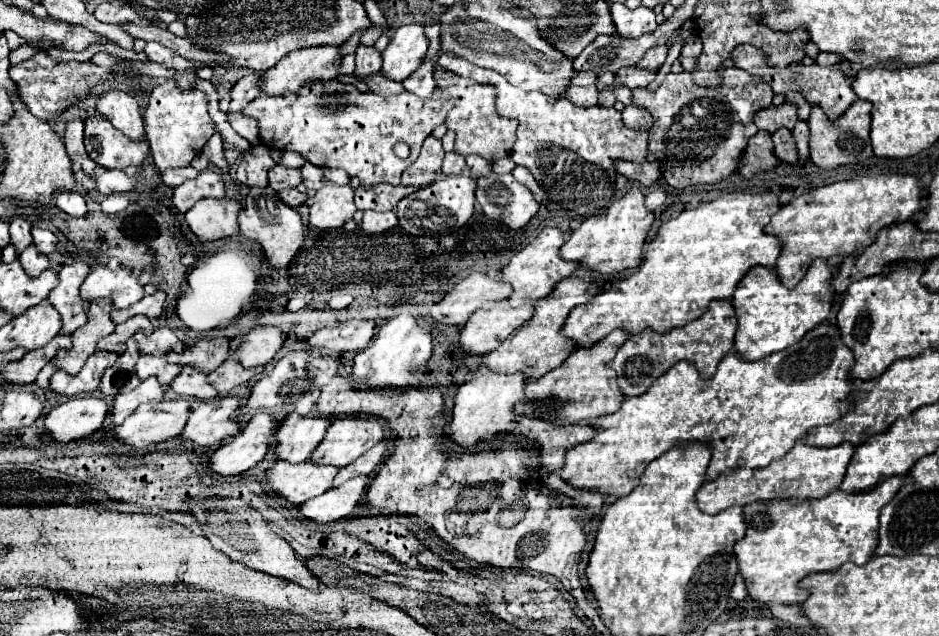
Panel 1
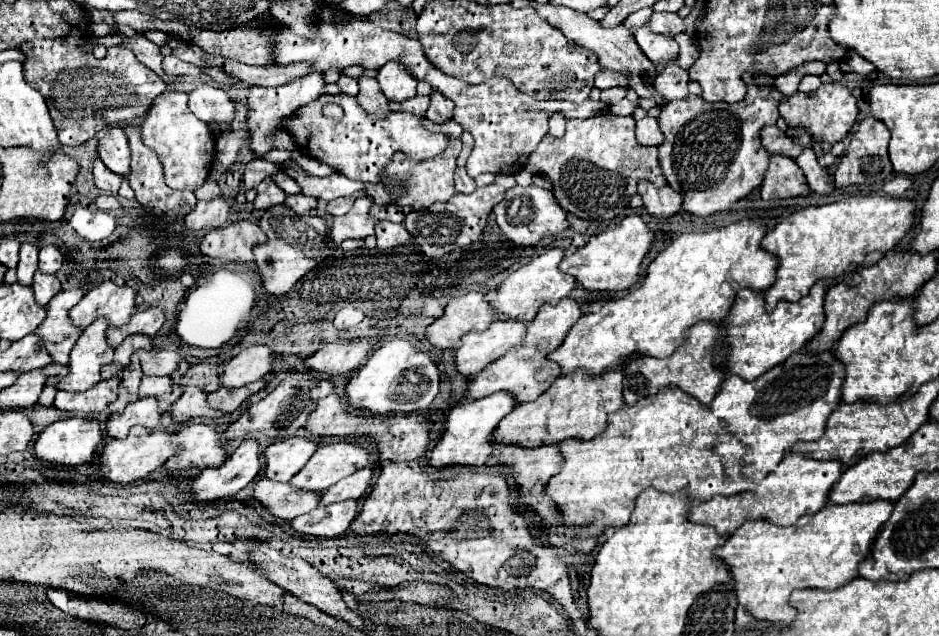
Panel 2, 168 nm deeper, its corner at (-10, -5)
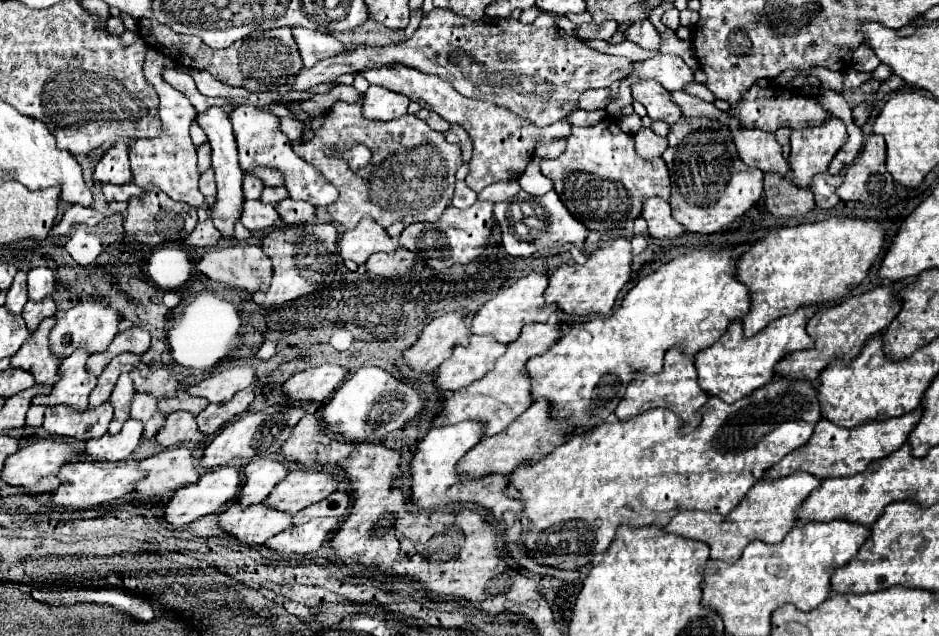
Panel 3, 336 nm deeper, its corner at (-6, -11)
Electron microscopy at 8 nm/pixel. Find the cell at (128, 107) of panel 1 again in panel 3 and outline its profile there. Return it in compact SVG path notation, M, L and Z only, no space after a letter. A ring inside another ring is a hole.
M157 188L153 192L147 192L139 200L131 200L127 206L127 214L123 218L123 230L133 240L149 246L163 242L181 242L195 228L195 224L197 224L197 208L183 202L173 202L169 196L163 196L163 192L159 192Z

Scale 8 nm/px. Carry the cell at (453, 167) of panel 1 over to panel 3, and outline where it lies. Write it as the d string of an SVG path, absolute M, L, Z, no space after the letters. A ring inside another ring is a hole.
M457 180L457 186L455 186L455 194L453 194L453 200L451 200L451 206L455 208L469 208L477 202L477 194L463 182L463 180Z

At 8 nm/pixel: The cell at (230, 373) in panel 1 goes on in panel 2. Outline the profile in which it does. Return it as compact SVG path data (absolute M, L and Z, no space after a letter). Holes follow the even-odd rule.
M257 380L253 384L247 384L247 386L241 386L241 388L219 388L217 392L211 392L207 396L209 404L213 408L219 408L221 412L233 412L237 410L249 396L257 394L261 388L265 388L265 380Z

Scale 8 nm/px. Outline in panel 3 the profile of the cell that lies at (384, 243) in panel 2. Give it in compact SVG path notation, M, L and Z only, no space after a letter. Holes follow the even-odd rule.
M397 248L395 256L387 256L385 252L371 254L365 262L367 274L377 278L401 278L409 274L409 270L415 266L415 252L409 252L405 248Z

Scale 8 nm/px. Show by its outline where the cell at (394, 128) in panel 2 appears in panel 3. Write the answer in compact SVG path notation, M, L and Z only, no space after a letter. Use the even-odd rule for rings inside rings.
M359 144L359 146L351 148L351 150L341 152L341 156L349 162L351 168L359 170L359 168L363 168L363 166L369 164L369 160L371 160L371 150L369 150L369 148L363 148L363 144Z

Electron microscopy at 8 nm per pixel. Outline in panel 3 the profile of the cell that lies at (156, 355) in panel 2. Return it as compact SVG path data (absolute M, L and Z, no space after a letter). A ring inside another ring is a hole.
M157 366L145 378L139 374L139 370L133 370L131 380L133 380L133 386L137 392L147 392L147 394L155 396L157 400L173 398L179 388L179 384L173 382L173 378L165 366Z

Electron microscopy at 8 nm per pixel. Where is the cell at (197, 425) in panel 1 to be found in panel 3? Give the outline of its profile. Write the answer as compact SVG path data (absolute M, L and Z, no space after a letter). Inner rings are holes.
M183 444L141 460L139 470L145 470L145 478L135 484L135 490L147 496L165 496L169 490L175 492L199 480L197 460Z

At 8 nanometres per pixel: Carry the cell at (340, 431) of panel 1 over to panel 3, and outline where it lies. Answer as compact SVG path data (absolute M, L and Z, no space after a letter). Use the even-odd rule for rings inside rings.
M291 472L271 490L263 504L273 510L297 514L299 510L327 498L339 488L339 484L341 482L337 482L331 474L323 472Z

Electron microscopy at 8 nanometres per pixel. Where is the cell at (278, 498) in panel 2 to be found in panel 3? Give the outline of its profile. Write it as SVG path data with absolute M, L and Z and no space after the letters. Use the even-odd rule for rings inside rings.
M231 504L221 510L217 526L247 546L261 546L267 538L289 528L291 518L293 516L289 512L275 512L271 508L263 508L263 504L255 504L251 508Z

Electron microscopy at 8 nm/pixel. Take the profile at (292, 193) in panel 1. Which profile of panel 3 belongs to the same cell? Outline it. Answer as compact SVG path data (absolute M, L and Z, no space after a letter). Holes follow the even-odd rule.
M285 198L279 204L275 204L275 210L279 212L285 224L307 224L315 216L315 206L291 198Z

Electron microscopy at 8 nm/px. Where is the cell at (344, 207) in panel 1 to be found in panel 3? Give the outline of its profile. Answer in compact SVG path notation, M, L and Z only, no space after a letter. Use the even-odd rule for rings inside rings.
M363 218L357 228L347 230L339 240L339 254L345 260L353 260L357 264L365 264L367 258L375 252L393 254L395 250L397 240L391 240L385 228L381 228L371 218Z

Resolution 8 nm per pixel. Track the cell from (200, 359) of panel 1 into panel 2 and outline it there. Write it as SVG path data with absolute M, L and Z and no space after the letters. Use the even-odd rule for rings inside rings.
M201 362L191 366L183 376L179 372L173 372L171 378L179 382L179 386L199 386L207 392L215 392L221 388L221 366L217 362Z

